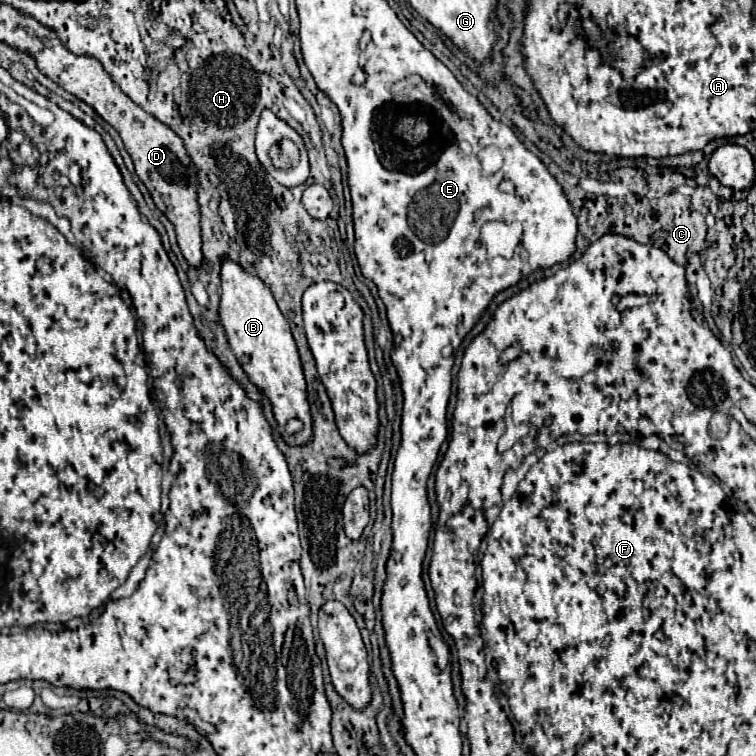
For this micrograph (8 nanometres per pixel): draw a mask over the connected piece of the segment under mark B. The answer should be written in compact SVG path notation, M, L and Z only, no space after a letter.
M222 258L220 262L220 324L232 346L244 372L272 402L276 420L302 420L302 430L296 434L284 434L284 440L294 446L302 446L312 438L312 418L306 400L306 382L298 356L296 342L290 326L282 316L270 288L256 276L246 272L238 262Z

